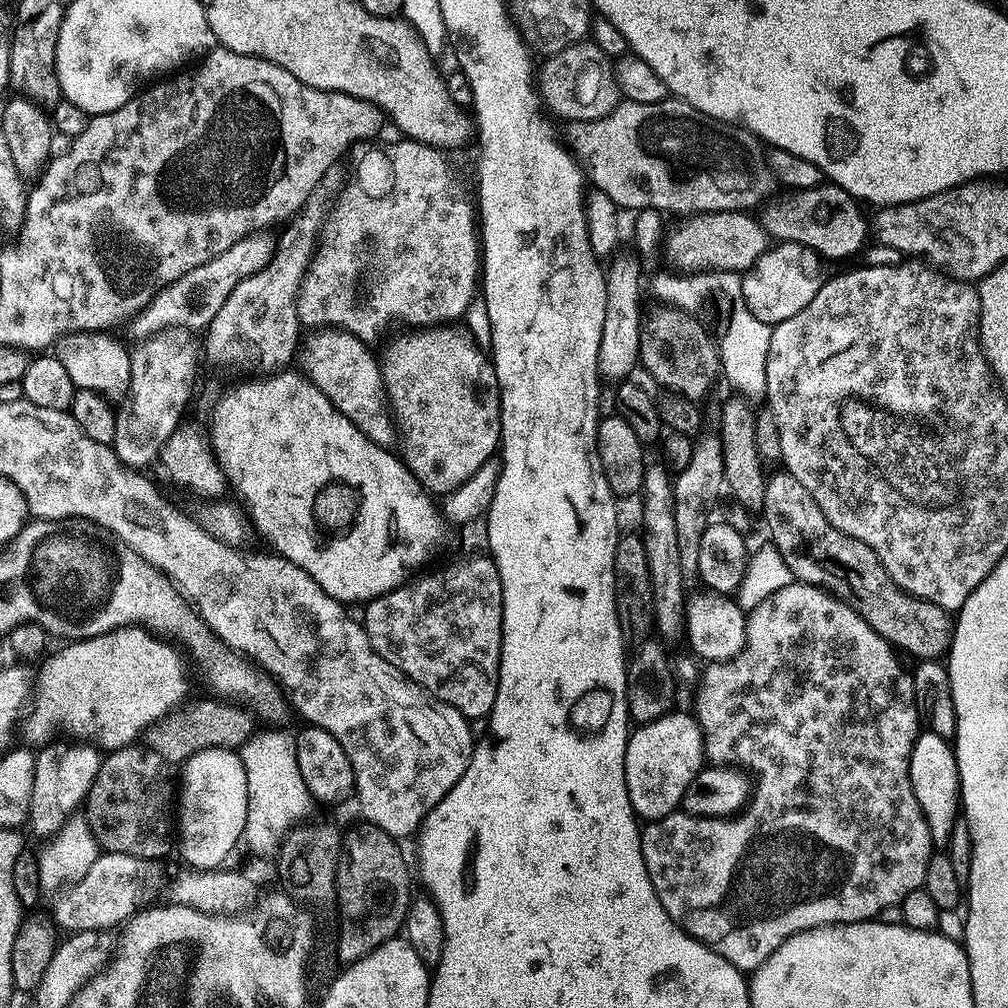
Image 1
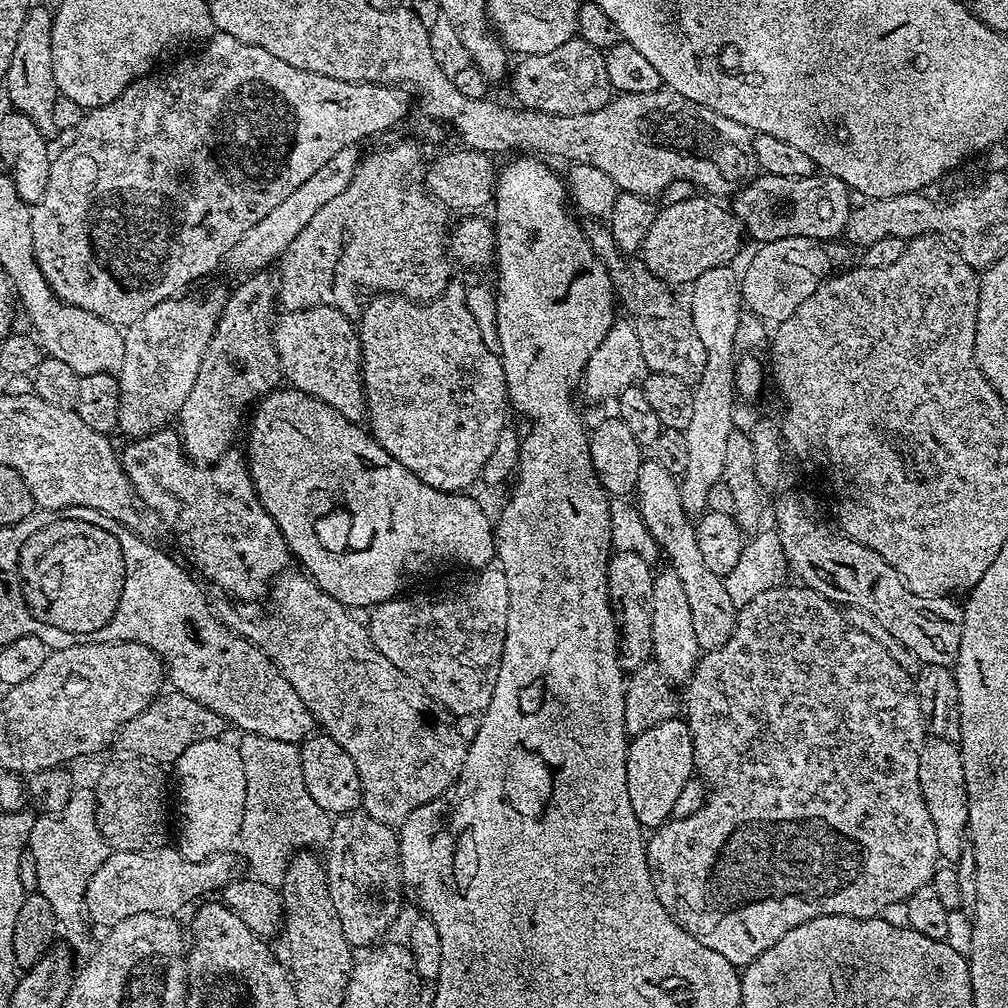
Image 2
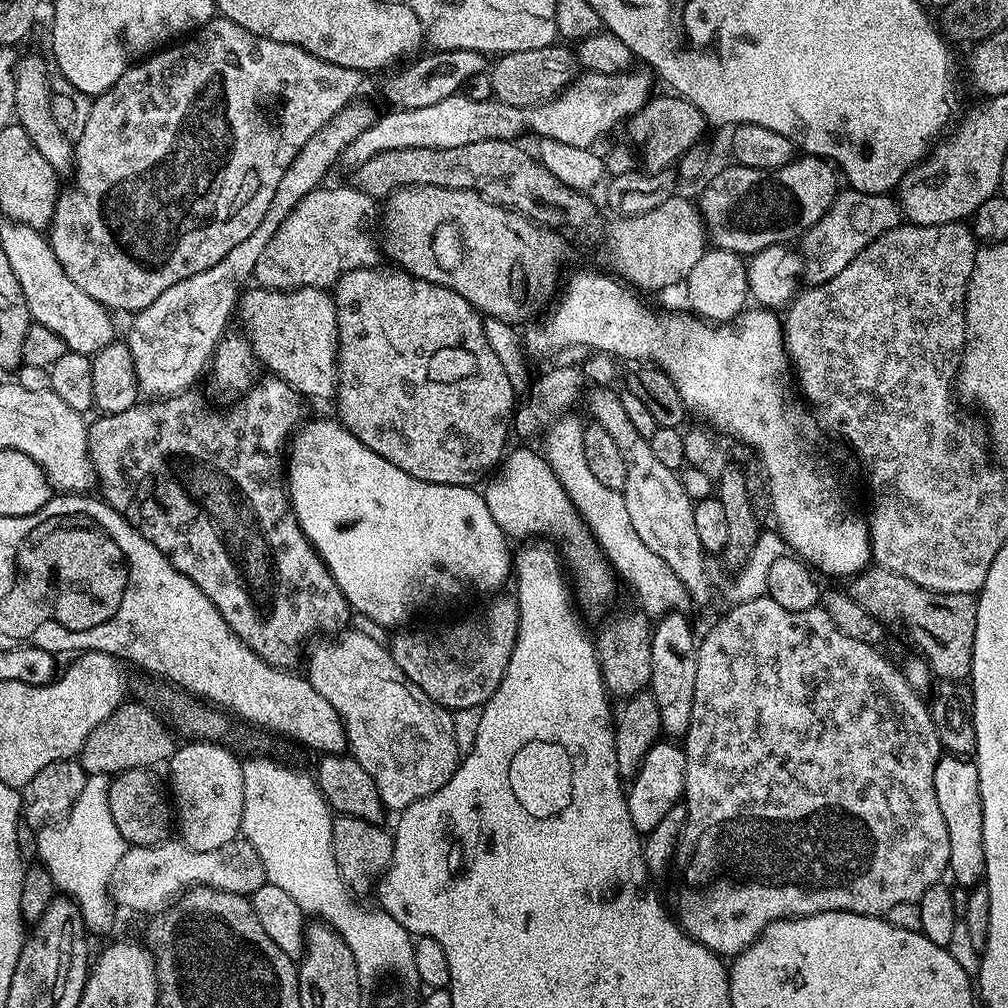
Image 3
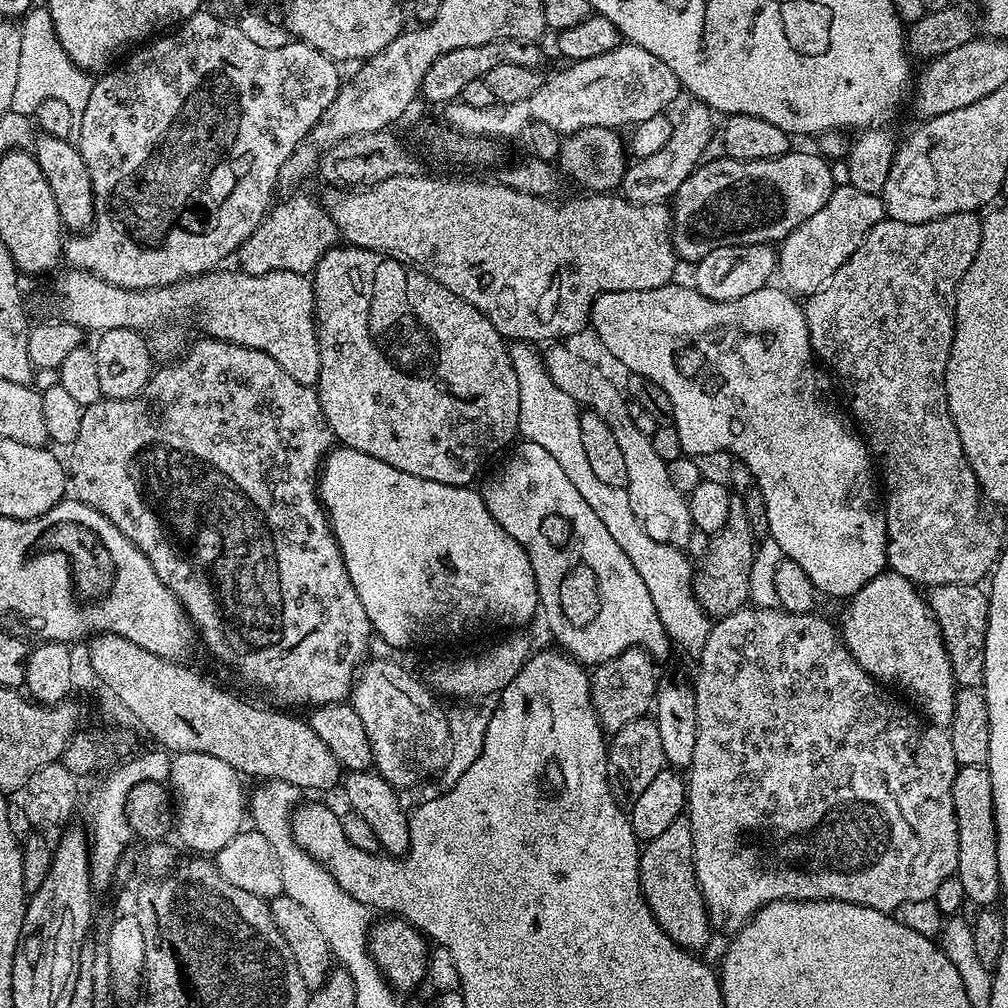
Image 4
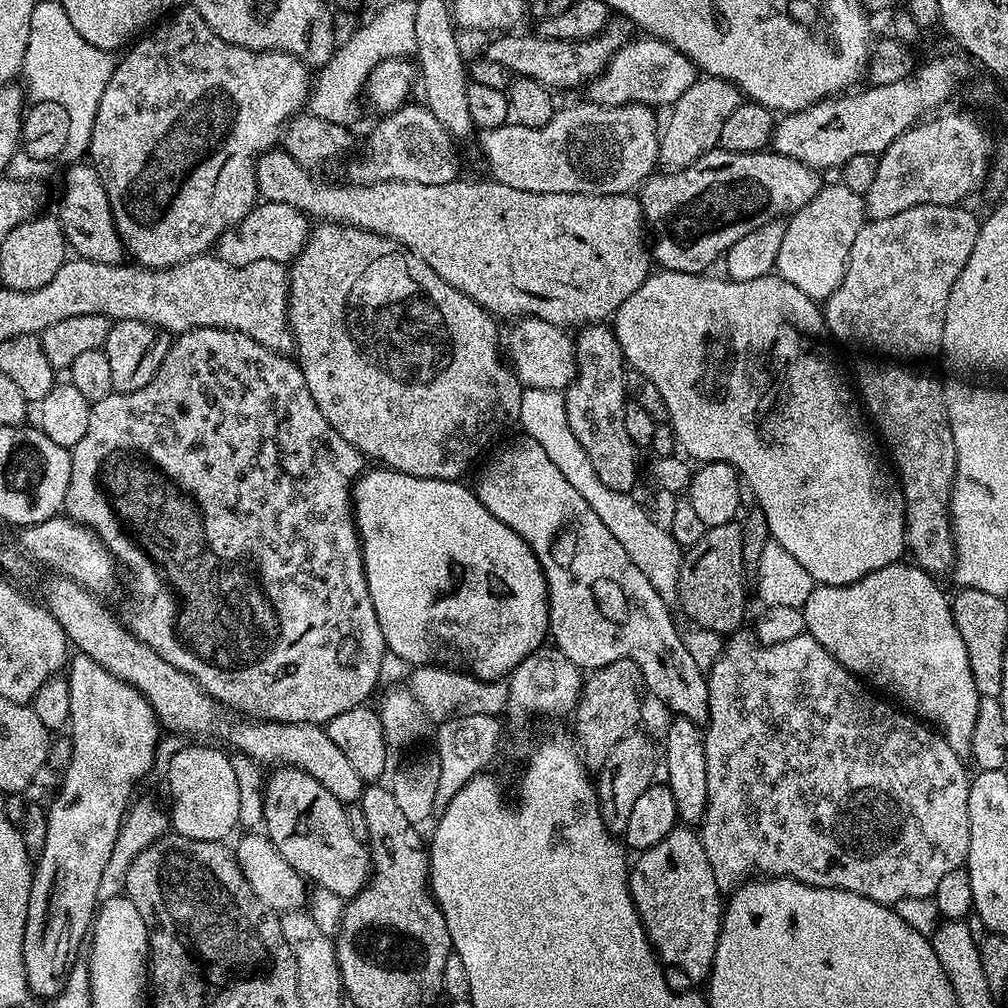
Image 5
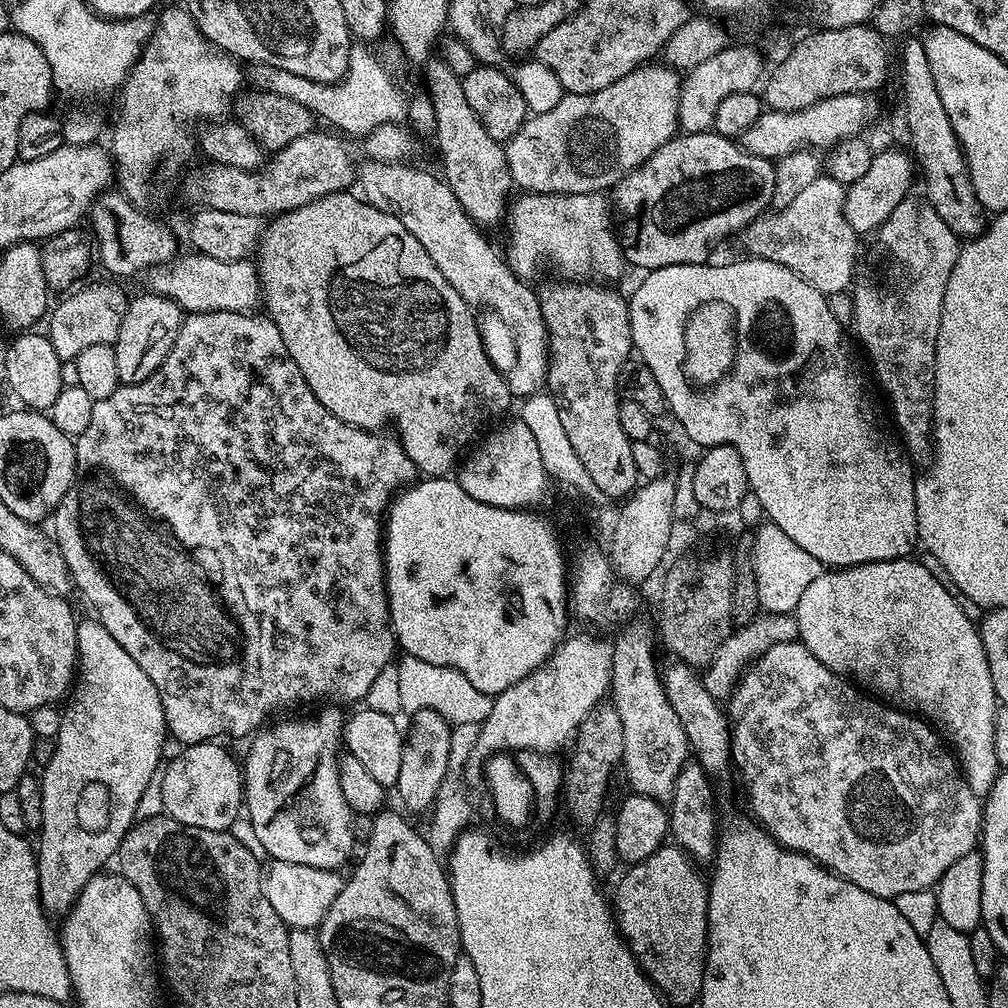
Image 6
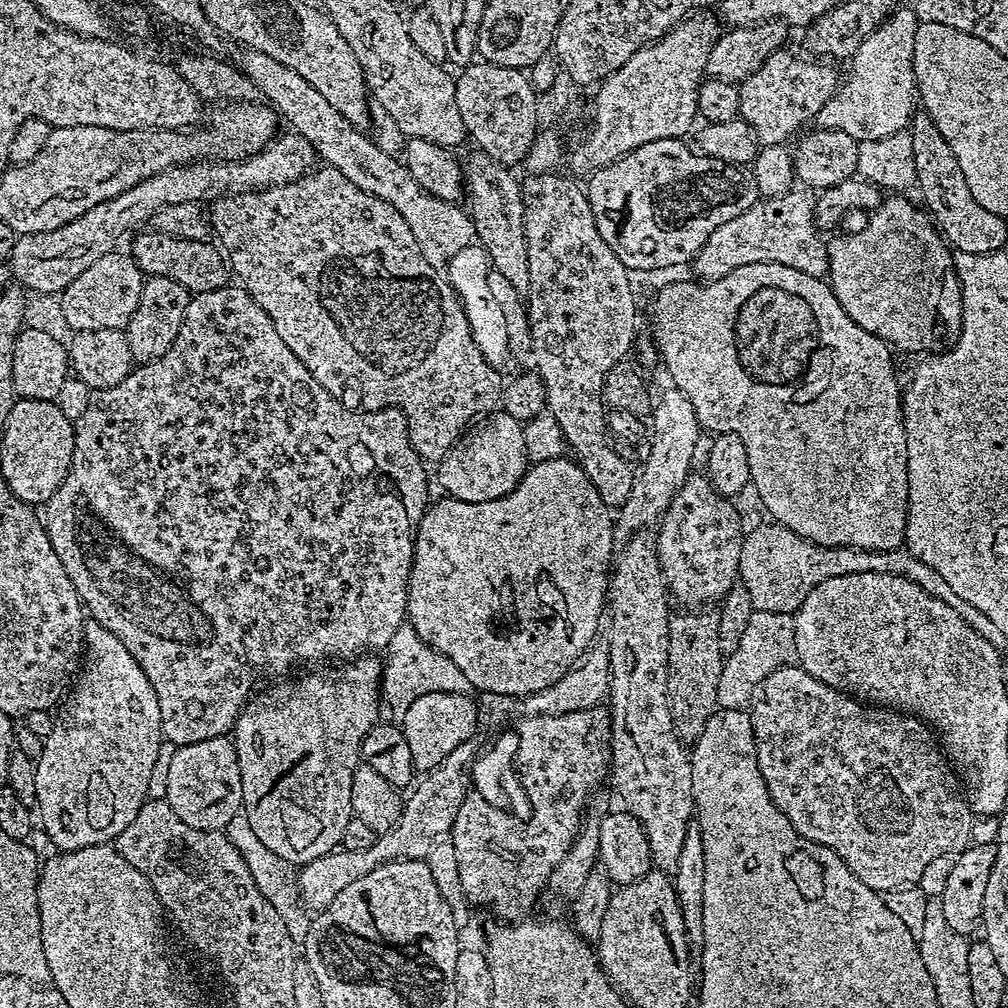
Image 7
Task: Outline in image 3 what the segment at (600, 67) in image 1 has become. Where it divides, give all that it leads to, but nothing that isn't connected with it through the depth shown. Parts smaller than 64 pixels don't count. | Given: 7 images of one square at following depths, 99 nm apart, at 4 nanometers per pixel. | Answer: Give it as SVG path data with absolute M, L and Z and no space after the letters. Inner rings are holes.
M553 46L542 50L522 50L521 52L506 52L499 57L496 65L491 65L492 95L495 99L506 103L508 106L518 108L538 107L548 103L559 95L568 85L572 85L578 79L578 63L575 51L568 46Z

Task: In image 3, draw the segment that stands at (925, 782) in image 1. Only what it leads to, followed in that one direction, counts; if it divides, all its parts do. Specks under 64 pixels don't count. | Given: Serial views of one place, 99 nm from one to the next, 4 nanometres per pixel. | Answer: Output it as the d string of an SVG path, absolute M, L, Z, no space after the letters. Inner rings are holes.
M955 754L941 755L934 770L934 794L938 794L938 807L942 810L942 818L946 820L946 834L950 836L948 872L959 887L971 889L984 879L982 798L975 763Z

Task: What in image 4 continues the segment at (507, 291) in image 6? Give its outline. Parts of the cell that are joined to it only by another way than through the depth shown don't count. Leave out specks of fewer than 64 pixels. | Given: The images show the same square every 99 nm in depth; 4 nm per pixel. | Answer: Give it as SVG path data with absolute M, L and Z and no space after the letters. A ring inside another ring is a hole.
M564 342L553 343L549 348L552 349L543 353L544 365L550 378L554 378L554 386L558 386L558 390L565 394L570 394L570 398L574 398L577 404L598 414L610 426L614 438L617 439L618 446L622 449L622 459L626 462L630 510L634 510L634 518L638 518L642 530L646 530L646 534L650 534L654 542L684 546L694 536L688 496L674 488L668 473L668 462L658 458L651 445L651 436L642 434L642 430L634 426L634 418L630 418L628 409L629 401L622 394L618 394L613 383L597 367L578 358Z

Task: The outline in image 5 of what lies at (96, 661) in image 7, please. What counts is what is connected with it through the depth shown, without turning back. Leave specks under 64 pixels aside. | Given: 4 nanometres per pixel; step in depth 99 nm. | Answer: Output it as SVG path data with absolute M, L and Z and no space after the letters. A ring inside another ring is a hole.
M83 654L73 655L66 668L66 679L70 690L69 714L71 716L70 735L73 742L73 754L70 757L69 765L62 771L62 775L59 777L59 787L51 797L50 803L46 808L49 824L46 833L46 844L43 846L40 856L35 857L34 860L32 885L30 886L30 902L26 910L26 934L22 942L22 958L24 959L26 978L28 979L28 991L33 997L49 996L49 998L55 998L59 996L60 989L64 987L64 981L70 972L68 967L72 964L72 955L75 954L76 947L80 943L82 943L81 945L85 943L86 937L89 935L92 927L92 921L98 907L98 884L102 879L102 874L105 873L106 862L109 861L110 854L113 853L115 839L118 838L119 828L123 824L124 815L128 812L130 803L133 801L134 795L132 796L132 791L135 790L136 783L144 775L149 775L153 771L156 745L162 737L162 727L156 718L155 710L151 708L151 704L146 697L135 686L128 684L126 681L119 680L114 674L110 674L110 670L106 670L98 662L94 662L94 658Z

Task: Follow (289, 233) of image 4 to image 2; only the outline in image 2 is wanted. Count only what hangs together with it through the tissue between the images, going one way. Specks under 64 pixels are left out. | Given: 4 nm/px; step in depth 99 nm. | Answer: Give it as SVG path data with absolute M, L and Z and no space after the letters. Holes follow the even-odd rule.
M412 144L384 148L381 152L370 153L369 156L367 153L361 159L350 186L346 186L342 194L330 198L330 202L326 202L314 214L314 218L310 218L310 222L306 222L302 232L278 257L275 285L281 309L296 312L300 308L330 306L344 310L359 294L360 288L369 288L369 293L372 294L395 294L417 302L437 300L444 295L450 283L446 228L444 232L446 208L423 187L415 188L404 181L411 178L416 167L421 167L419 164L420 152Z

